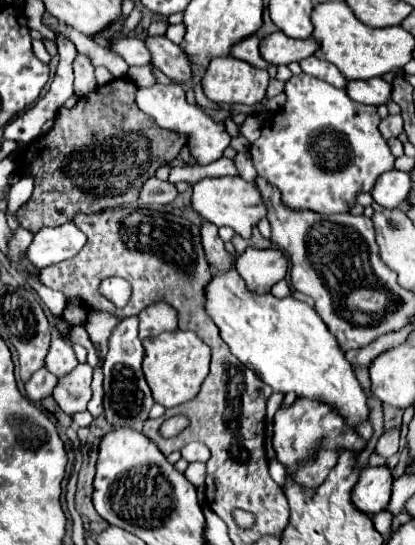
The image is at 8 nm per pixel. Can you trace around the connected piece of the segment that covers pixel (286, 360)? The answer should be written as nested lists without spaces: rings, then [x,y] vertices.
[[[236,270],[214,274],[206,296],[206,312],[220,328],[230,352],[240,362],[248,360],[256,376],[274,392],[294,392],[298,398],[322,402],[342,416],[350,430],[356,430],[362,422],[370,422],[368,396],[356,380],[352,364],[336,344],[336,336],[312,306],[292,296],[274,298],[272,294],[252,294]]]

